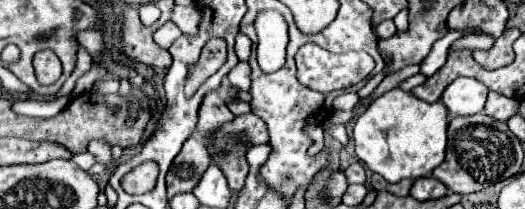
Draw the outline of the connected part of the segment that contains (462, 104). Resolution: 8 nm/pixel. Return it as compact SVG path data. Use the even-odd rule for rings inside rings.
M472 77L454 79L442 93L442 103L446 105L452 117L456 115L474 115L484 109L488 89L484 83Z

